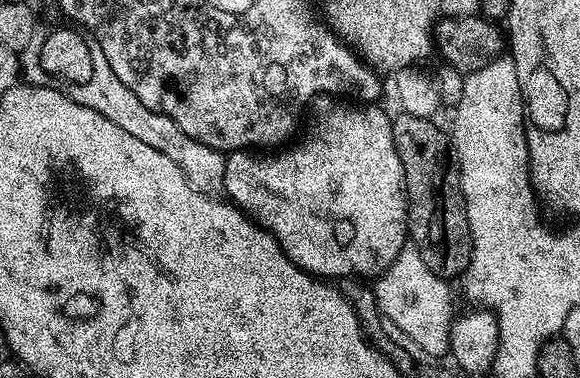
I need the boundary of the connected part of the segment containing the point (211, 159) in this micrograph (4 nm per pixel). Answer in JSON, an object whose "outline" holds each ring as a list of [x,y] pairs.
{"outline":[[[91,44],[91,57],[93,58],[93,74],[87,84],[78,85],[77,99],[85,106],[105,114],[109,122],[117,122],[117,126],[121,126],[121,130],[125,130],[128,134],[133,134],[133,138],[153,146],[153,150],[161,150],[165,158],[173,158],[173,162],[181,166],[185,178],[198,192],[222,193],[227,156],[215,148],[189,138],[189,134],[185,134],[185,130],[181,130],[177,122],[145,106],[145,102],[141,102],[141,98],[137,98],[137,94],[133,94],[133,90],[129,90],[125,82],[117,78],[117,74],[113,74],[113,66],[109,66],[109,58],[105,58],[105,50],[101,50],[99,44]]]}

